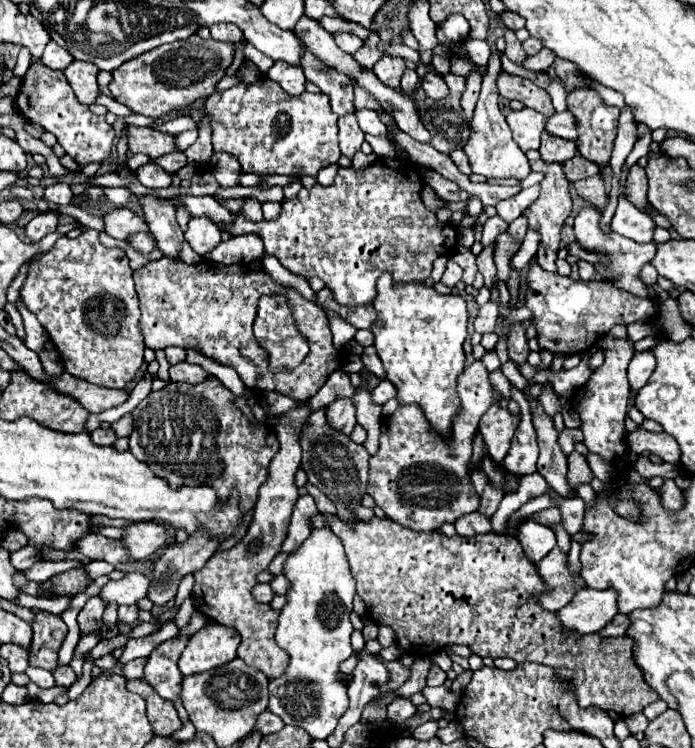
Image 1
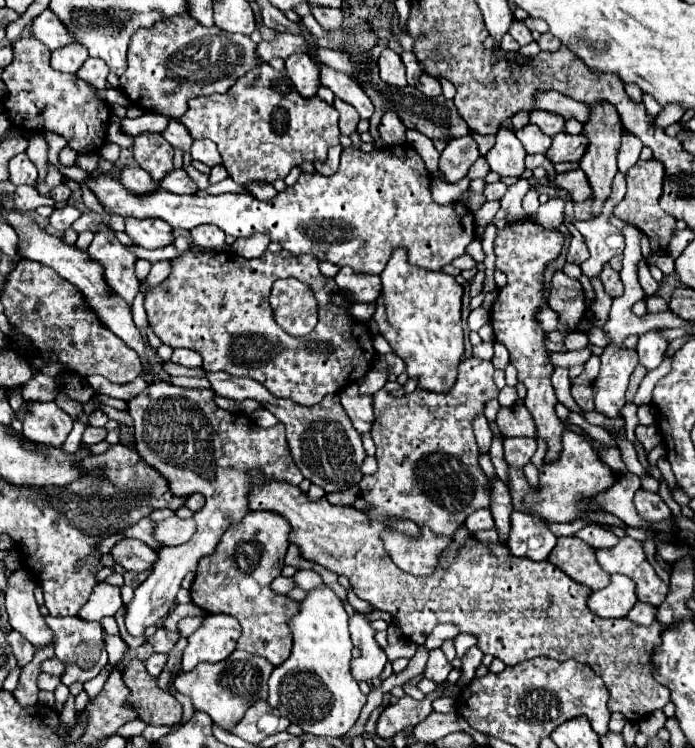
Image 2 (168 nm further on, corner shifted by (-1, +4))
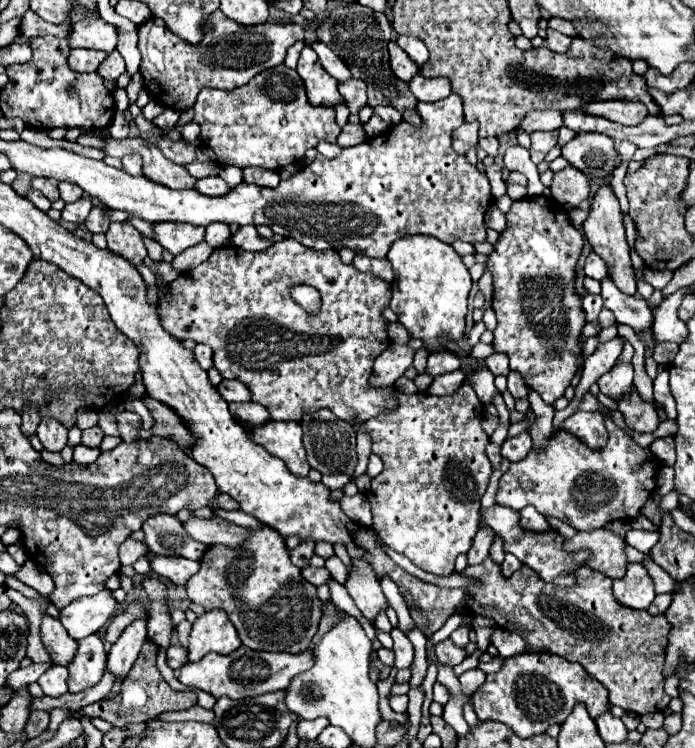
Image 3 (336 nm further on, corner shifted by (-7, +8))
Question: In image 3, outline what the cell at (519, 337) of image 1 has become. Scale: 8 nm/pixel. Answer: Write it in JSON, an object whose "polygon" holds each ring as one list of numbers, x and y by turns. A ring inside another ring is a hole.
{"polygon":[[526,196,510,206,506,214,506,230,500,234,494,244,494,252,488,256,486,268,494,278,494,298,492,308,498,318,494,330,492,346,496,352,502,352,510,358,510,370,516,370,524,376,526,384,536,390,544,402,554,404,564,390,570,386,570,380,582,368,582,328,586,324,586,314,582,308,582,298,576,294,576,262,582,254,584,236,572,226,568,212,562,204,550,196]]}

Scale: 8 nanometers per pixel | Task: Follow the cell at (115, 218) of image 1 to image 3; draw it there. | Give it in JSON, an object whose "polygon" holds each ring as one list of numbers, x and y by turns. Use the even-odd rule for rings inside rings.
{"polygon":[[154,224,156,240,166,248,170,254,180,254,204,240,204,228,196,224]]}

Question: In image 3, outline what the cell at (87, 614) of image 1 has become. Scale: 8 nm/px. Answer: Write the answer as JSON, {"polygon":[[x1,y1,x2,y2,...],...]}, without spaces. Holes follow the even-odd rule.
{"polygon":[[98,634,86,636,84,640,78,642,78,652,68,666,70,670,68,690,76,694,98,684,104,674,104,668,106,668,106,652,102,646,102,638]]}

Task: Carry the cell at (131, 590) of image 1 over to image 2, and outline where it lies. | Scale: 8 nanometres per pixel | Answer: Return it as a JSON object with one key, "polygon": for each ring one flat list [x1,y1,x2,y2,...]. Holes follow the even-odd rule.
{"polygon":[[100,582,94,588,94,592,90,594,90,600,78,612,78,616,84,620,98,622,104,616,114,616,122,606,124,606,124,602,120,596,120,588,112,586,108,582]]}

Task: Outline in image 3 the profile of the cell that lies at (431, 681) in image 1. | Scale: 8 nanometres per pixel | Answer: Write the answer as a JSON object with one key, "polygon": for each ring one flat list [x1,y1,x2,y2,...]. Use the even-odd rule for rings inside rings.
{"polygon":[[450,638,442,640,436,644,436,656,440,664,448,664,448,666,456,666,466,658,466,648,460,648,456,644,452,644]]}

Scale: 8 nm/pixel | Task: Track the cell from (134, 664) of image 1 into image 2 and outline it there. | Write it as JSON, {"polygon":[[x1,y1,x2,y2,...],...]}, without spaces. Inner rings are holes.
{"polygon":[[152,654,152,656,144,662,148,674,150,674,150,676,158,676,158,674,162,672,166,660,168,660,168,654]]}

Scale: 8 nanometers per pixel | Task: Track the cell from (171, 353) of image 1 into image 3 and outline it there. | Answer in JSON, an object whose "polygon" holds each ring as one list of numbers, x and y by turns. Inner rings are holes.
{"polygon":[[198,344,196,348,194,348,194,354,196,354,196,362,204,368,204,370,210,370,212,368,212,348,208,348,208,346,204,346,204,344]]}

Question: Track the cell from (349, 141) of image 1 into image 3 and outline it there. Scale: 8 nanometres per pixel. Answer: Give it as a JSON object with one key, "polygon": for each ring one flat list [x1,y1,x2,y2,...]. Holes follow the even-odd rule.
{"polygon":[[350,78,346,82,340,82,340,94,346,98,348,110,352,114,358,114,358,110,362,106,366,106,366,88,364,88,364,80,356,80]]}

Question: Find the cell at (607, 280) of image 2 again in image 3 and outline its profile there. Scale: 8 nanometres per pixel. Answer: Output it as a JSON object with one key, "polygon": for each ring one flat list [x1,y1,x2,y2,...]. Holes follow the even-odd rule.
{"polygon":[[602,186,598,190,598,194,592,200,590,206,590,216,586,218,586,222,582,224,584,234,592,246,592,250,604,258,606,268,608,268,608,276,612,278,612,282,624,292,624,294,634,294,636,292,636,280,634,280,634,270,632,270,632,262,630,262,630,246,624,234,624,224,622,224,622,212,620,212,620,204,616,200,616,196,612,194,610,186]]}

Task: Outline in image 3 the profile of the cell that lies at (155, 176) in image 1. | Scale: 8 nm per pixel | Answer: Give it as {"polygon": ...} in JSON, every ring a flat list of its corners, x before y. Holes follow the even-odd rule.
{"polygon":[[208,176,196,180,196,190,206,196,224,196,224,192,228,192,230,186,220,176]]}

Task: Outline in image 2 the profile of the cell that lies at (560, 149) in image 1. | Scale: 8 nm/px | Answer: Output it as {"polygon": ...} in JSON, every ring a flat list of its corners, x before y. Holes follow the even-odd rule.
{"polygon":[[560,132,552,138,552,146,546,152,546,158,554,164,558,162,578,162,582,158,582,152,586,150,586,136]]}

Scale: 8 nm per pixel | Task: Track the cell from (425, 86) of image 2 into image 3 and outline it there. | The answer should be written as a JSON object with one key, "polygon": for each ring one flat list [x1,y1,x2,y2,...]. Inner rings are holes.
{"polygon":[[416,74,408,82,408,88,418,102,438,102,450,94,448,78,424,78,422,74]]}

